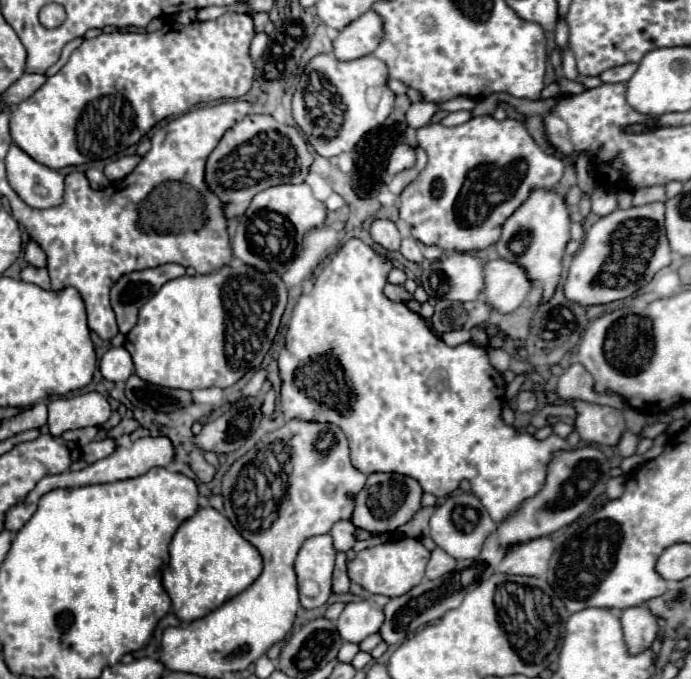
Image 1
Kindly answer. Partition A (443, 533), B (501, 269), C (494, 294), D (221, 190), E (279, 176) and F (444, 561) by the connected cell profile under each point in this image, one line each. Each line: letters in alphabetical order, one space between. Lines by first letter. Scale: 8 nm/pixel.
A
B C
D E
F

